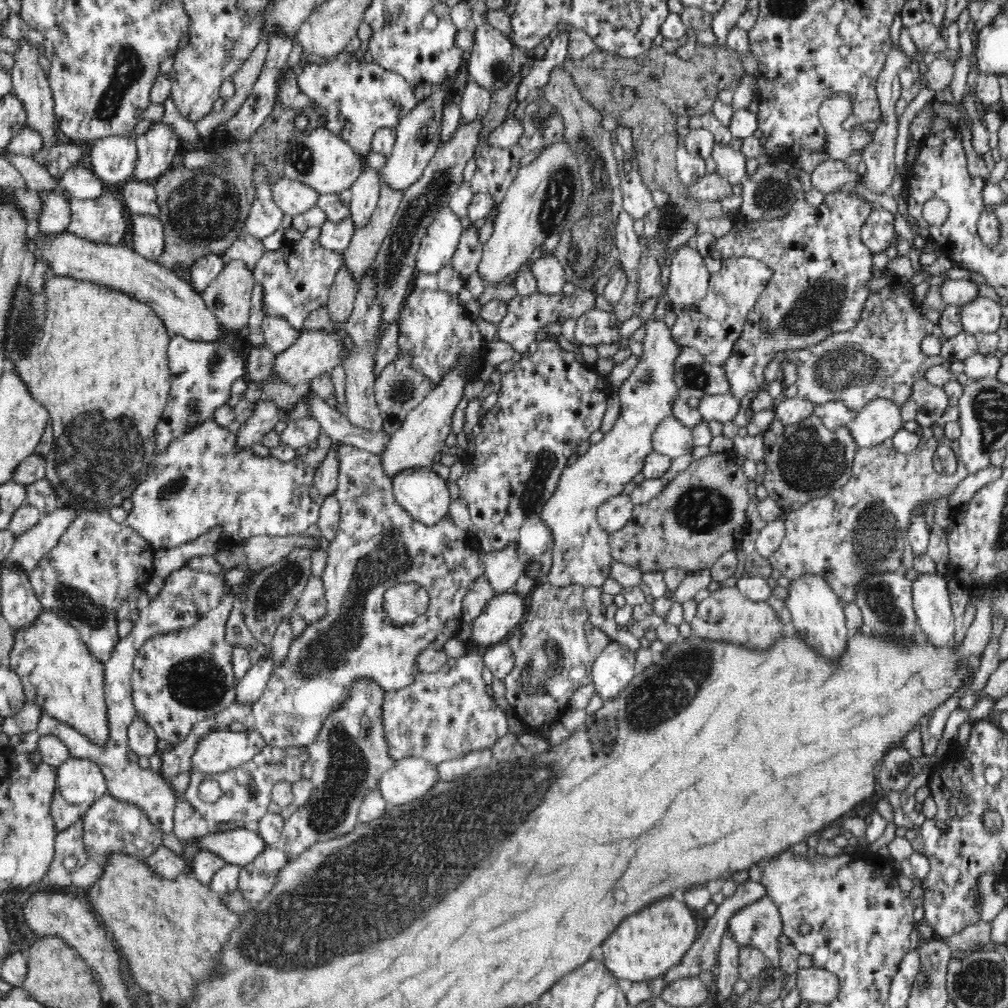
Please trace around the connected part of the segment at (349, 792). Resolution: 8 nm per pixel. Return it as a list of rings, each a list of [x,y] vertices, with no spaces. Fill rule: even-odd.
[[[359,679],[350,688],[338,710],[324,720],[316,738],[307,751],[314,772],[310,778],[312,792],[306,805],[296,811],[283,824],[276,847],[293,858],[317,841],[332,840],[352,832],[360,823],[359,808],[364,797],[379,788],[384,772],[396,762],[386,747],[382,709],[385,690],[370,679]]]

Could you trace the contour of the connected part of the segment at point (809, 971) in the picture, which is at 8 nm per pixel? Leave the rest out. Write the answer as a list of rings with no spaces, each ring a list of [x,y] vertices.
[[[812,966],[798,969],[796,985],[802,993],[802,999],[810,1003],[832,1003],[840,993],[840,977],[825,969]]]

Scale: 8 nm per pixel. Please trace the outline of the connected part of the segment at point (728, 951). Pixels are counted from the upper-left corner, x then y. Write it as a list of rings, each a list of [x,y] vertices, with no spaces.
[[[728,931],[722,937],[717,968],[720,974],[716,980],[716,990],[724,999],[732,998],[734,985],[740,978],[739,948]]]

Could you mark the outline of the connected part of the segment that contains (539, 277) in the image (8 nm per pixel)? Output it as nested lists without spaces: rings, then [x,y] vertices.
[[[554,254],[540,256],[531,265],[531,271],[537,282],[537,292],[548,296],[562,292],[566,282],[564,269]]]

